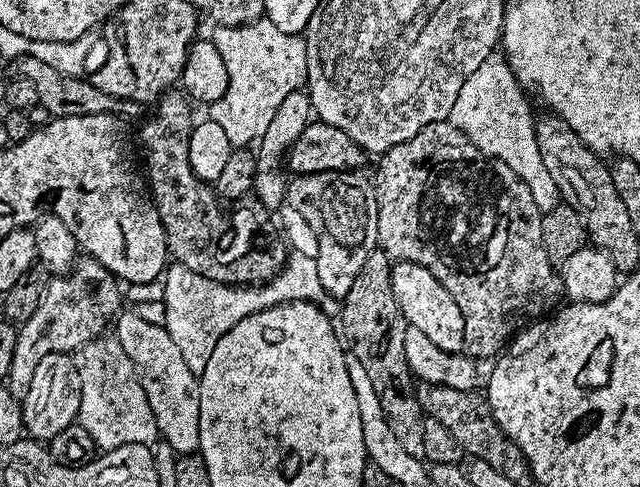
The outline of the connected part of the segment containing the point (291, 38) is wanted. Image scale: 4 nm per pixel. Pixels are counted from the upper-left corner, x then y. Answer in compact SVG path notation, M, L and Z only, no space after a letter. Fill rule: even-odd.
M260 17L256 22L248 22L245 26L217 26L211 34L215 48L219 48L219 56L223 56L223 64L227 64L227 92L217 102L208 107L208 117L227 134L233 148L245 148L256 140L264 139L271 118L291 95L298 93L306 85L309 69L307 68L307 48L301 34L279 32L275 24L267 17Z

